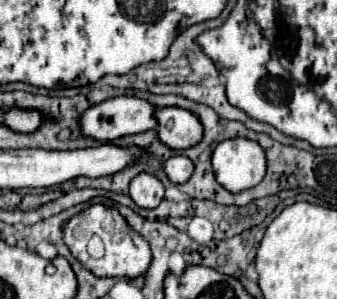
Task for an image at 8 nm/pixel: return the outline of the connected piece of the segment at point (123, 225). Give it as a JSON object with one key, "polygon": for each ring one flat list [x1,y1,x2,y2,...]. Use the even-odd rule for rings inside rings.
{"polygon":[[95,204,91,208,85,208,83,212,79,212,77,216,73,216,67,222,65,228,65,244,69,246,71,254,85,266,89,268,95,276,109,276,109,278,137,278,143,276,149,270,151,264,151,248,147,244,147,240,143,236,139,236,137,232,133,232,129,228,129,224,125,222,125,218,115,210,115,208,107,208,103,204],[97,234,103,244,105,244,105,256,103,258,91,258,87,254,87,240]]}

